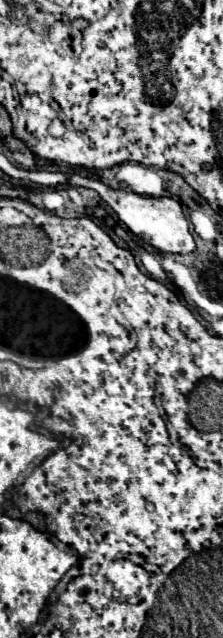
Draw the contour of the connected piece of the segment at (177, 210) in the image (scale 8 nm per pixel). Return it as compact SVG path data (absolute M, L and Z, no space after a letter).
M78 173L70 177L69 183L71 186L96 190L102 196L102 200L116 212L118 221L130 228L136 236L140 236L144 242L154 246L156 250L170 252L170 254L190 254L196 250L196 242L190 234L190 224L188 224L178 200L174 200L174 198L152 198L152 196L140 196L136 192L114 190L100 180L90 179Z

